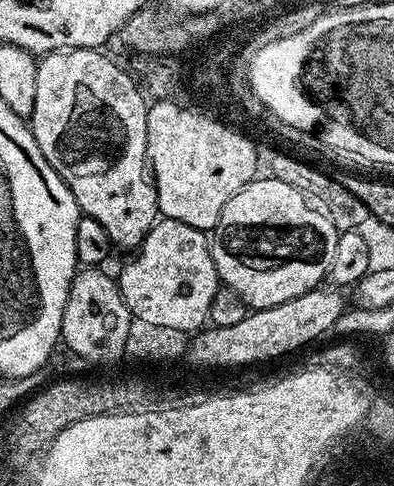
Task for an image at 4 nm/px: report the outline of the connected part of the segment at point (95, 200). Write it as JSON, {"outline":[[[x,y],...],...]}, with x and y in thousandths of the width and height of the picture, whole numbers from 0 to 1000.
{"outline":[[[256,101],[135,103],[96,130],[91,214],[71,245],[112,329],[142,346],[152,370],[173,379],[201,434],[216,447],[264,461],[282,500],[317,519],[338,519],[406,447],[401,391],[371,321],[373,204],[345,175]]]}

